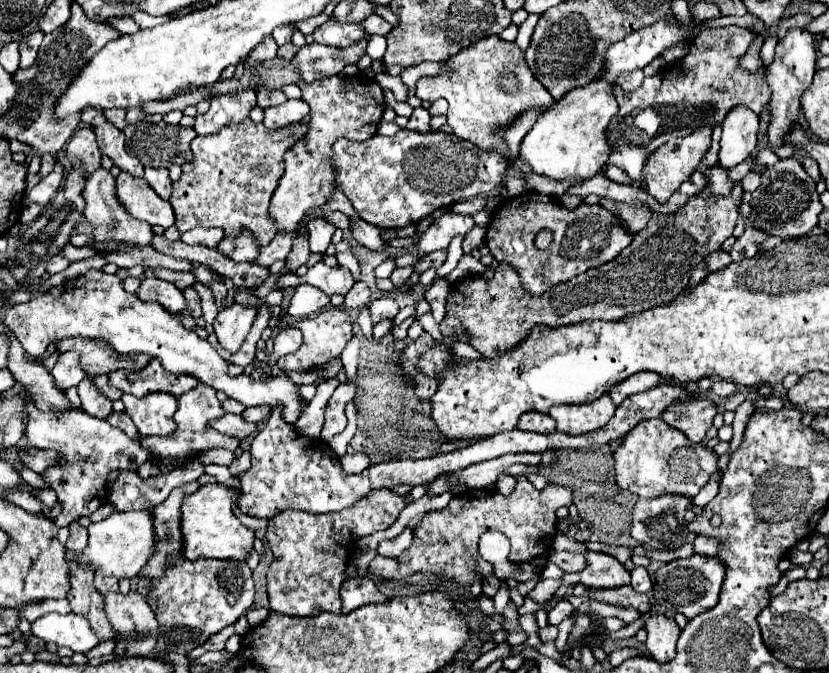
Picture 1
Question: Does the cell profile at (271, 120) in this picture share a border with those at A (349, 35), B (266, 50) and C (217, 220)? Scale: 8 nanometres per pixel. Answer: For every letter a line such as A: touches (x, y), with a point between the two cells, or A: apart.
A: apart
B: apart
C: touches (279, 128)

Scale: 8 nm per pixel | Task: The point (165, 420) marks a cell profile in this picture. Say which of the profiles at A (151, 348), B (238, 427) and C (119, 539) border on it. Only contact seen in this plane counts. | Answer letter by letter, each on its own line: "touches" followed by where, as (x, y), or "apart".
A: apart
B: apart
C: apart

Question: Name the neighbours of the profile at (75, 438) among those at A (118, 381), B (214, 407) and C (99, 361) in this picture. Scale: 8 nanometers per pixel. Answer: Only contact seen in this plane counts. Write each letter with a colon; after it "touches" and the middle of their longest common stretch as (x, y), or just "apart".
A: apart
B: touches (145, 448)
C: apart

